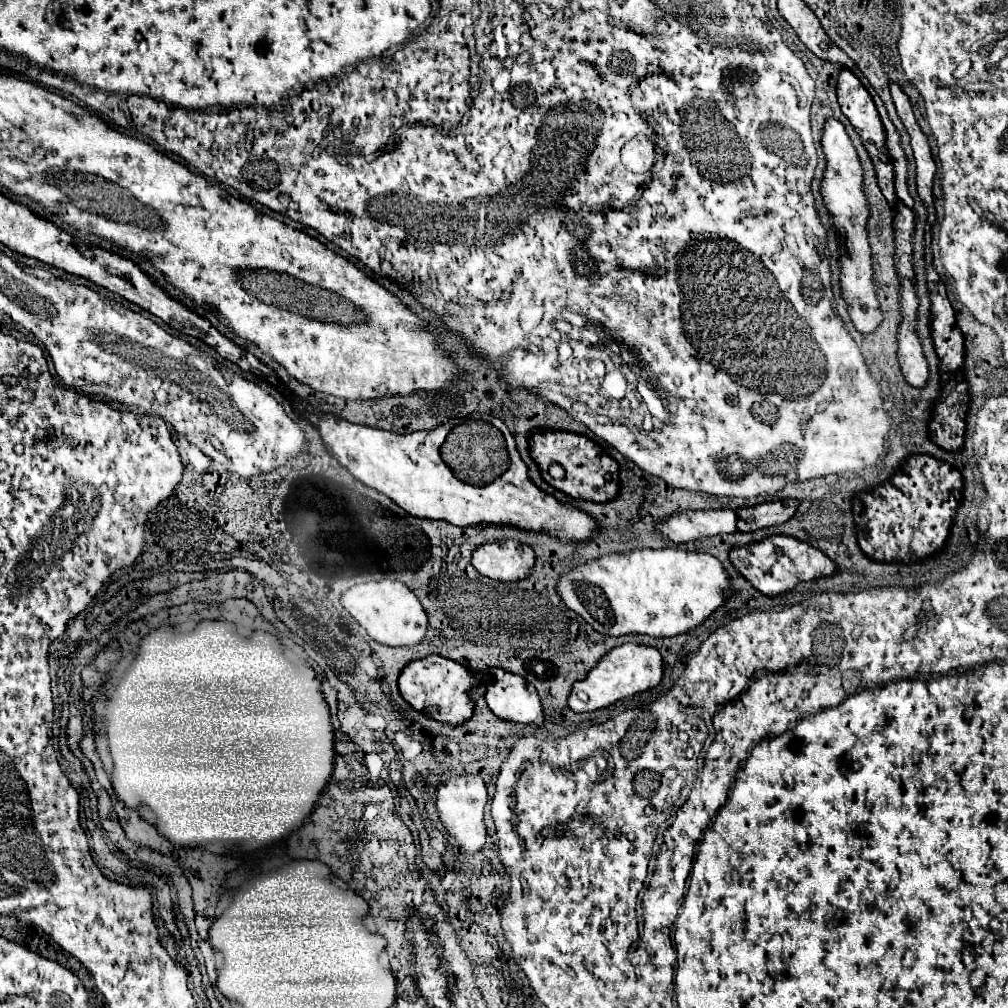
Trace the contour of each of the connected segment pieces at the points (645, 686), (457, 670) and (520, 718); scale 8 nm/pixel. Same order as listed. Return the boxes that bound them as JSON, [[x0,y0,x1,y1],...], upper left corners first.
[[568,643,664,713],[398,655,490,725],[486,669,544,723]]

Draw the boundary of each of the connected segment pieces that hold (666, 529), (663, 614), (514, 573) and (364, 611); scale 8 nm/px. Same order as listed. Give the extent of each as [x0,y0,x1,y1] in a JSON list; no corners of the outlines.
[[658,509,738,543],[558,549,730,637],[472,541,536,581],[342,579,428,647]]

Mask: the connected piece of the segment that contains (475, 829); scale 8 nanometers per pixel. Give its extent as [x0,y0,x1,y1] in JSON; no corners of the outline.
[436,775,488,853]

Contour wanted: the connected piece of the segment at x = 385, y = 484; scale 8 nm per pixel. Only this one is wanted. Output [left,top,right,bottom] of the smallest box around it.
[318,415,600,543]

